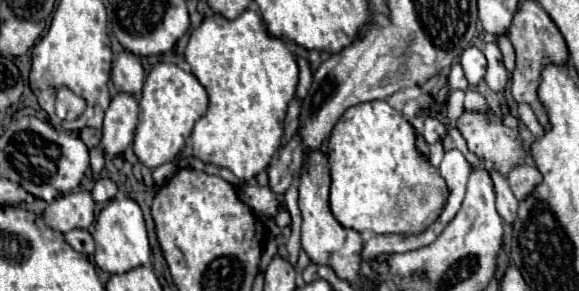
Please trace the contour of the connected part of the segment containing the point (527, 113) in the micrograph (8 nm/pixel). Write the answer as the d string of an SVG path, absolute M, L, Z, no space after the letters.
M518 104L518 117L528 127L528 129L535 137L540 137L540 135L544 134L543 127L537 121L537 118L533 110L530 108L528 104Z

